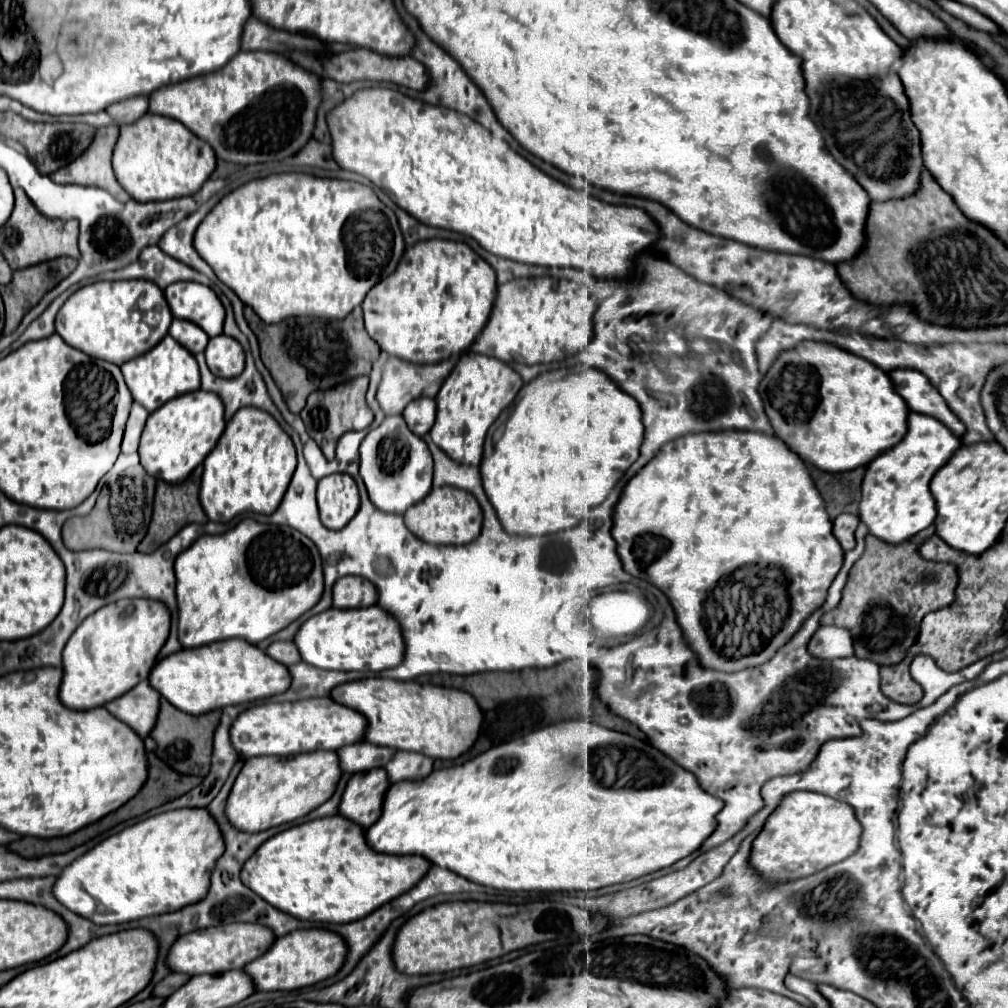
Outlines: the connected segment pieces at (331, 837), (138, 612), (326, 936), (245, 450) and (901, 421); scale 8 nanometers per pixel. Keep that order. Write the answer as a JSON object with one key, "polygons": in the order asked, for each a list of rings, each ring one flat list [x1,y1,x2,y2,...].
{"polygons":[[[335,814,291,826,269,838,245,862,243,882,271,906,309,922,353,922,411,890,431,868,427,858,379,854,365,842,365,830]],[[135,598,135,600,119,600,115,604,107,604,91,614,69,638,63,650,63,684,61,684,61,702,73,710,87,710,105,706,107,702,123,696,127,690,137,686,141,680,149,678,149,672,155,664,159,650,163,648,171,626,171,612,159,600]],[[325,928,295,930,275,940,275,944,251,964,245,972,253,978,257,990,297,990,335,976,347,958,347,942,337,932]],[[243,408,237,410,235,416,227,422,227,428,223,436,219,438,217,446,209,452,209,456,203,462,203,480,201,480,201,504,209,520,213,522,229,522,233,516,241,512,259,512,259,514,273,514,277,506,281,504,281,498,291,482,291,476,295,472,297,460,295,460,295,446,291,438,283,432,283,428,263,410,255,408]],[[807,340,801,342,801,346,781,352,763,376,759,394,775,436,781,438,795,454,825,472,847,472,867,466,873,458,899,444,907,432,909,406,895,392,889,374,873,366,869,360,835,344]]]}

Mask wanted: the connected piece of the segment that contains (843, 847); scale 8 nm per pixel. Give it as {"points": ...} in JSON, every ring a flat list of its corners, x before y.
{"points":[[791,792,767,818,763,830,753,840,749,866,771,886,793,882,825,870,859,850,861,824,855,810,841,800,819,792]]}

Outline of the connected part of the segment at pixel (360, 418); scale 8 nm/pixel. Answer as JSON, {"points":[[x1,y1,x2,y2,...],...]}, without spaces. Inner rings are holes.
{"points":[[357,376,345,384,339,384,329,390,315,390,307,398,307,406,301,410,301,418,305,422,307,434,319,444,323,450,325,458,331,460,335,458,335,446,337,440,349,432,349,430,365,430,373,422,373,412,369,410,365,402,365,392,367,392,369,376]]}

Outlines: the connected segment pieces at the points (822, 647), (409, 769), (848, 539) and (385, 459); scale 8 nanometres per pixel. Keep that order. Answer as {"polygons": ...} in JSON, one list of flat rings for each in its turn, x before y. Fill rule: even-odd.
{"polygons":[[[819,626,813,638,809,640,809,652,817,658,833,660,833,658,849,658,851,650,851,634,839,626]],[[399,750,393,760,385,766,389,780,399,782,399,780,421,780,433,770,433,758,423,756,419,752,407,752]],[[839,514,833,520,833,534,839,540,841,548,847,552,855,546,855,528,859,524,859,516,857,514]],[[387,416,381,426,369,430,361,442,361,470,359,470,371,502,391,514,405,514,409,506,421,502,431,490,433,458,427,444,415,436,401,416]]]}

